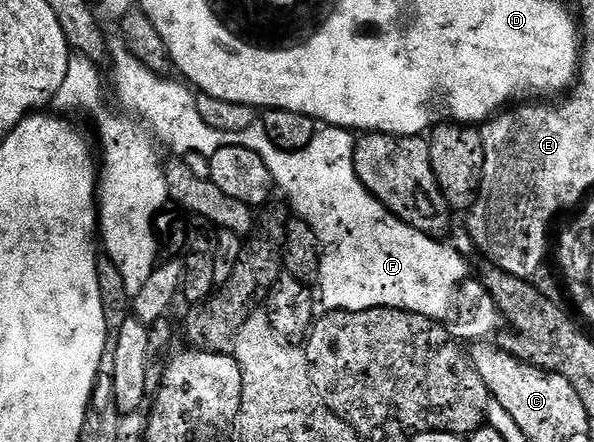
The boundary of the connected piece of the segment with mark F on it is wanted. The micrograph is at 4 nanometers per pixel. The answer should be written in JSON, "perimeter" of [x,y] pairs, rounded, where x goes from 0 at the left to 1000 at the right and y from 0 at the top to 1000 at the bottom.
{"perimeter":[[[205,113],[197,118],[190,127],[190,190],[197,197],[197,226],[226,262],[231,271],[222,271],[217,262],[189,262],[184,256],[184,244],[177,238],[177,208],[170,201],[170,181],[163,174],[163,163],[157,156],[158,138],[152,129],[140,127],[135,122],[125,124],[118,133],[116,147],[113,149],[113,176],[106,176],[106,195],[99,201],[93,219],[94,242],[103,242],[101,251],[109,258],[123,258],[116,253],[145,253],[146,260],[157,262],[157,271],[163,278],[163,299],[170,305],[170,344],[167,335],[167,543],[173,554],[173,570],[182,586],[194,593],[194,602],[200,602],[200,620],[207,620],[207,647],[214,656],[214,665],[222,674],[227,665],[234,665],[234,656],[241,656],[241,645],[247,640],[247,629],[254,629],[258,609],[266,604],[268,586],[268,534],[261,523],[261,500],[266,495],[264,477],[269,475],[276,462],[286,459],[285,448],[285,414],[278,400],[276,378],[268,369],[264,373],[264,335],[258,328],[258,308],[244,290],[253,290],[281,333],[291,342],[300,355],[310,357],[318,351],[320,344],[333,344],[338,353],[348,353],[357,357],[362,346],[370,339],[375,330],[409,330],[416,339],[429,339],[436,348],[436,357],[443,357],[443,367],[449,367],[449,385],[456,385],[460,396],[460,414],[468,428],[473,425],[480,432],[480,443],[488,452],[485,459],[490,464],[492,477],[498,482],[505,495],[513,498],[530,520],[530,529],[537,538],[540,559],[544,563],[544,577],[540,584],[540,631],[537,636],[537,679],[549,690],[549,699],[564,706],[603,706],[604,701],[625,701],[626,697],[677,697],[687,706],[697,706],[699,710],[712,710],[722,715],[729,724],[747,726],[764,704],[766,697],[766,672],[771,667],[773,654],[778,643],[788,631],[791,622],[790,606],[785,588],[768,570],[756,552],[742,552],[741,541],[712,529],[705,520],[699,520],[690,507],[680,507],[672,491],[663,489],[655,473],[646,471],[635,450],[623,439],[606,403],[601,400],[601,387],[594,373],[594,333],[598,328],[598,308],[593,296],[586,290],[562,290],[559,285],[542,287],[530,303],[530,312],[524,312],[524,321],[510,339],[502,344],[480,344],[470,330],[463,330],[456,321],[456,312],[446,299],[444,287],[428,285],[409,294],[407,299],[377,299],[375,294],[355,294],[355,285],[348,285],[348,276],[342,276],[340,260],[335,258],[335,240],[332,238],[333,210],[327,206],[316,188],[306,186],[303,179],[285,181],[283,170],[266,167],[256,163],[241,140],[234,140],[234,131],[227,131],[222,120],[215,113]]]}

